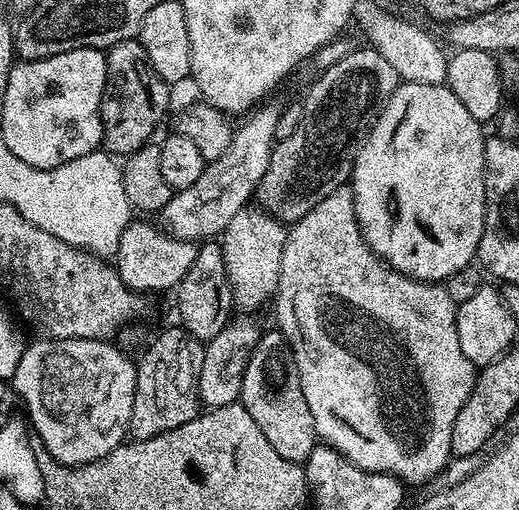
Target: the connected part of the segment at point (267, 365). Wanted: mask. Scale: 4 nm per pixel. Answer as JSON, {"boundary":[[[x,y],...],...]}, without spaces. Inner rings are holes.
{"boundary":[[[264,331],[250,349],[239,400],[245,410],[253,414],[253,422],[261,426],[261,434],[269,438],[269,446],[273,446],[273,450],[277,450],[281,458],[305,462],[311,451],[317,447],[313,414],[309,414],[309,402],[305,402],[305,394],[301,394],[297,362],[282,332]]]}

